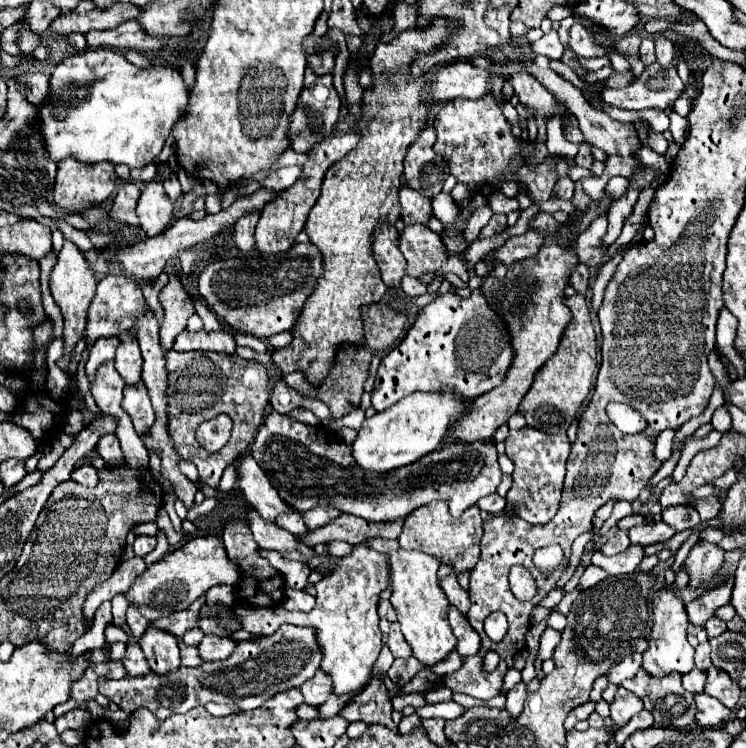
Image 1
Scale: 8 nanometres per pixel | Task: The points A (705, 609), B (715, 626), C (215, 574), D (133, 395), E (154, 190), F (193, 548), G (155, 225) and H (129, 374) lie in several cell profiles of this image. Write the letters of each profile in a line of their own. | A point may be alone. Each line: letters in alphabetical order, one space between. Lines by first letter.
A
B
C F
D
E G
H

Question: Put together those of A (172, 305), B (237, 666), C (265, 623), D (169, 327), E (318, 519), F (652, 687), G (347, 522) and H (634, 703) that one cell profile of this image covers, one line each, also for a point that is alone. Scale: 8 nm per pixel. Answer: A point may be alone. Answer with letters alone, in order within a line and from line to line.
A D
B
C
E
F
G
H

